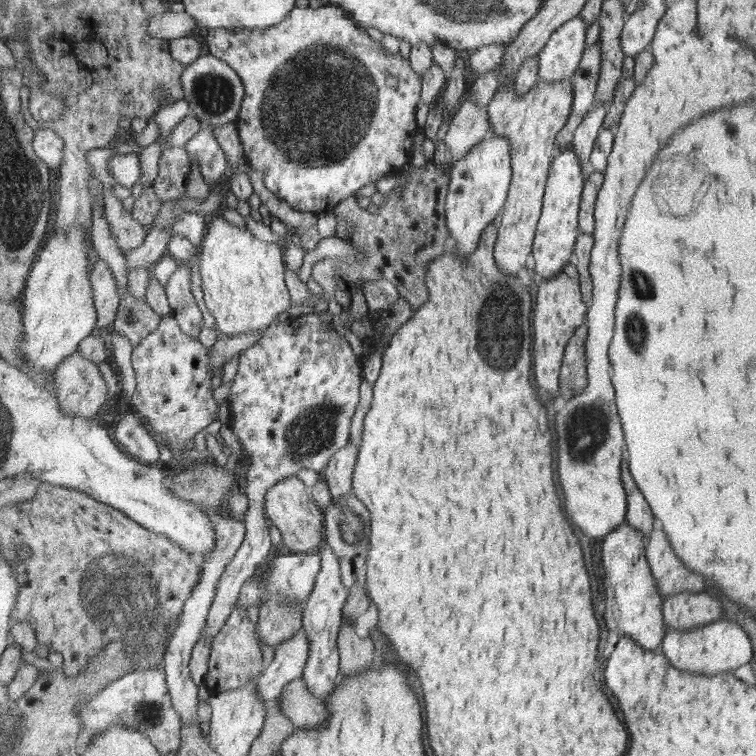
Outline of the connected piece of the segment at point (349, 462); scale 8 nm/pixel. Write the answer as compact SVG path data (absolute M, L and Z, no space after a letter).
M350 443L331 459L325 470L325 479L333 494L333 501L341 500L353 490L353 472L357 462L357 446Z

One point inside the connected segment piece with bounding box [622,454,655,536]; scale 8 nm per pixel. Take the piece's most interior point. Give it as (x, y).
(640, 516)

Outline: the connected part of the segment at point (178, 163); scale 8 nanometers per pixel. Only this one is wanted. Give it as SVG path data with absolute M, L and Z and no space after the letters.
M165 145L160 160L159 174L152 183L155 193L163 201L183 197L191 164L186 149Z

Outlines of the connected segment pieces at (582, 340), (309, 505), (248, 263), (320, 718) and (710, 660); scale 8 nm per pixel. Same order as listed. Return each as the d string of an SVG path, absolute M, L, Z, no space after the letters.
M583 324L577 328L575 335L567 343L560 376L562 394L560 402L561 400L566 402L581 395L589 385L587 335L589 335L589 328Z
M297 475L291 479L280 481L273 489L266 494L266 513L271 524L277 527L282 534L282 545L285 551L293 553L314 553L318 552L319 546L324 542L324 513L318 506Z
M219 212L213 215L199 251L199 274L202 280L202 291L205 304L210 314L215 318L219 332L228 335L267 330L270 326L286 318L286 312L291 308L291 294L285 284L285 264L281 243L270 243L255 238L243 227L237 227L227 222Z
M304 677L291 680L278 702L295 728L317 730L323 728L331 716L327 704L310 692Z
M717 620L713 624L705 624L693 630L671 630L665 635L662 650L669 662L685 672L695 674L717 674L735 670L738 666L749 662L751 646L745 631L733 621Z

